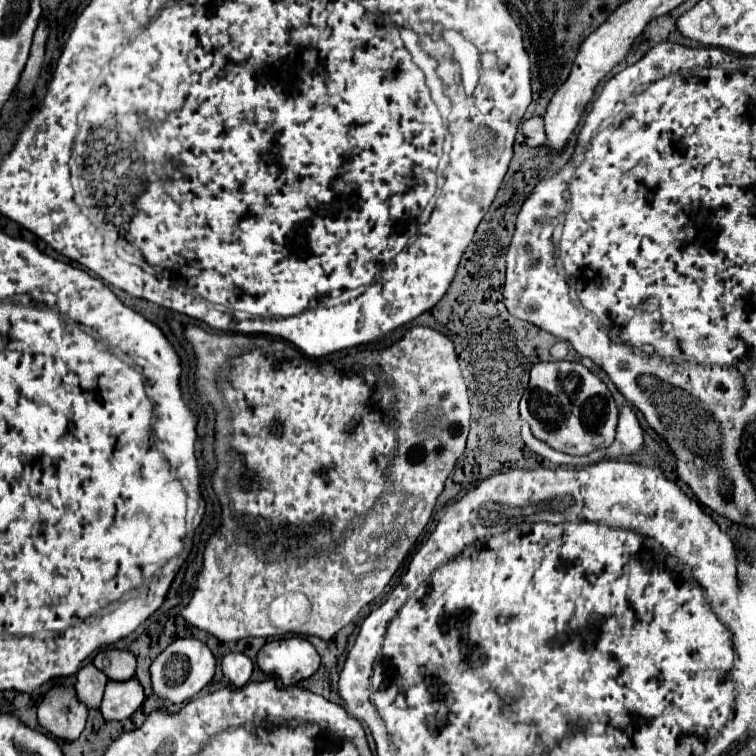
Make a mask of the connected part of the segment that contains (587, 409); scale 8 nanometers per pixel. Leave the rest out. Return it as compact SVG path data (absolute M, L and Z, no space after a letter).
M547 361L547 363L537 363L531 369L531 379L525 389L525 395L519 403L521 409L521 419L529 423L531 433L551 445L553 449L567 453L567 455L587 455L595 449L605 449L611 441L615 441L615 429L617 429L617 419L619 419L619 409L615 405L615 399L607 385L595 377L587 367L575 361Z

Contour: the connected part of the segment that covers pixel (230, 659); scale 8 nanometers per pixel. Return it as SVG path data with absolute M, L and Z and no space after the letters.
M229 653L221 661L221 669L235 687L243 687L251 679L253 661L243 653Z

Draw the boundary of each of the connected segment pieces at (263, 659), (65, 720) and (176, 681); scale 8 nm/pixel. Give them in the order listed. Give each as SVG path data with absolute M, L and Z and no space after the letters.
M285 637L285 639L267 641L257 653L257 665L267 675L281 679L283 685L293 685L297 681L303 681L303 679L311 677L319 669L321 657L319 657L317 649L305 637Z
M55 685L47 691L43 703L39 705L39 723L53 735L73 741L81 735L87 721L87 705L79 701L75 687Z
M185 637L173 641L157 659L151 663L151 681L153 681L153 691L163 697L165 701L171 703L183 703L197 695L215 675L215 657L211 649L195 639L195 637Z

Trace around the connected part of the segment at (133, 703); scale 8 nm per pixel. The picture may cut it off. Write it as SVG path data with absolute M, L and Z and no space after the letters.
M131 677L127 681L107 681L105 695L101 701L101 713L105 719L127 719L133 715L139 705L143 703L143 687L137 681L137 677Z

